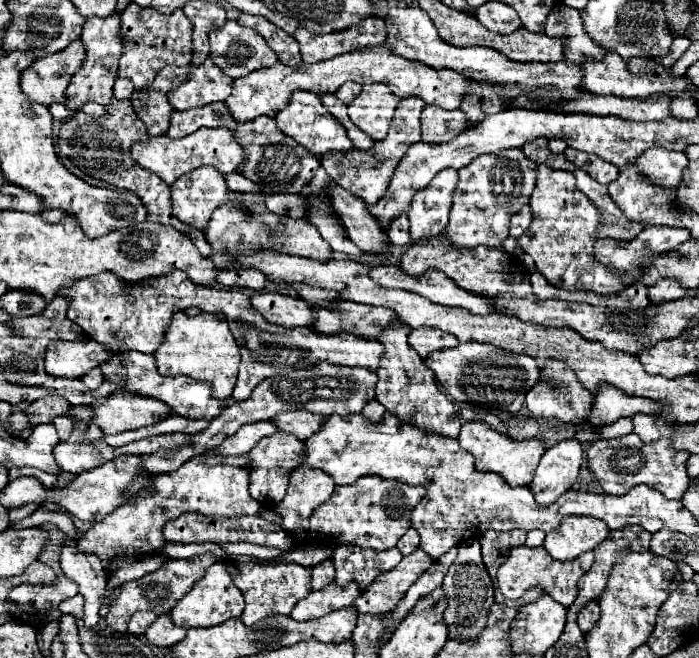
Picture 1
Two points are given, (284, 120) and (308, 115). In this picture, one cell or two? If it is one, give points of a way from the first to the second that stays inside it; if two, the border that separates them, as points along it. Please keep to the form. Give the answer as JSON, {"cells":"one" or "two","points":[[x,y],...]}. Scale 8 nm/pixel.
{"cells":"one","points":[[296,118]]}

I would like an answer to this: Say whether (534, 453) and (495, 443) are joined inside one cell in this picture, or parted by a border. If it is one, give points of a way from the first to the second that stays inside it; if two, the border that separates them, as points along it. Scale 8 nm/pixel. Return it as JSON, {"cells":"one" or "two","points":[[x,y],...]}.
{"cells":"one","points":[[513,457]]}

